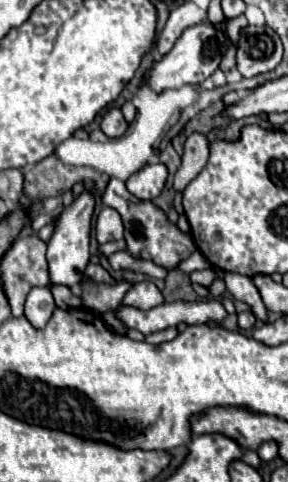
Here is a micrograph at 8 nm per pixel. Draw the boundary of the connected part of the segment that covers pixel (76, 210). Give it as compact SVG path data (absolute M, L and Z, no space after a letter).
M85 188L57 218L53 226L53 236L47 242L47 262L51 284L65 284L69 288L77 286L83 278L83 270L89 264L89 232L91 232L91 216L95 210L95 196L89 188Z

